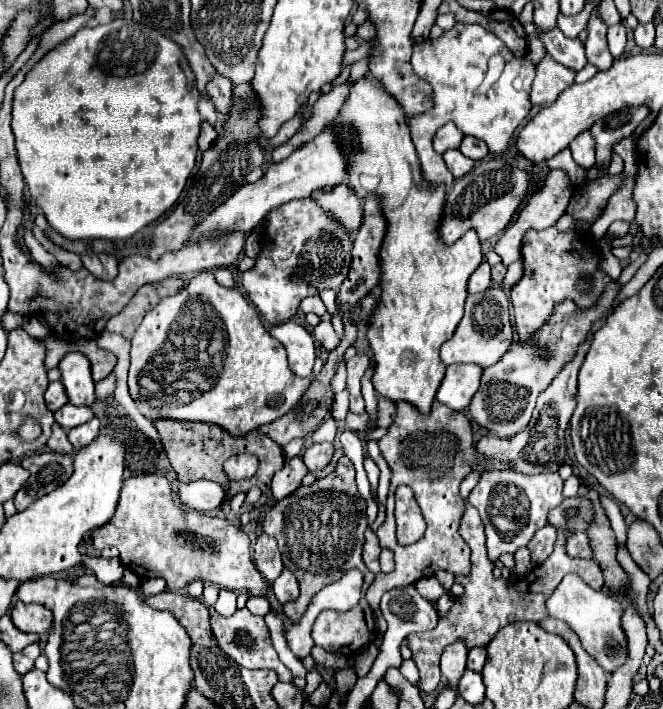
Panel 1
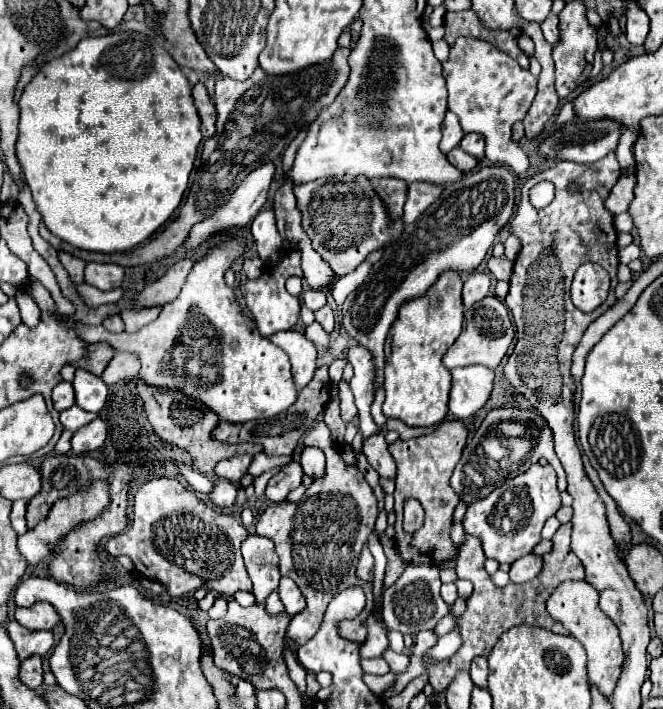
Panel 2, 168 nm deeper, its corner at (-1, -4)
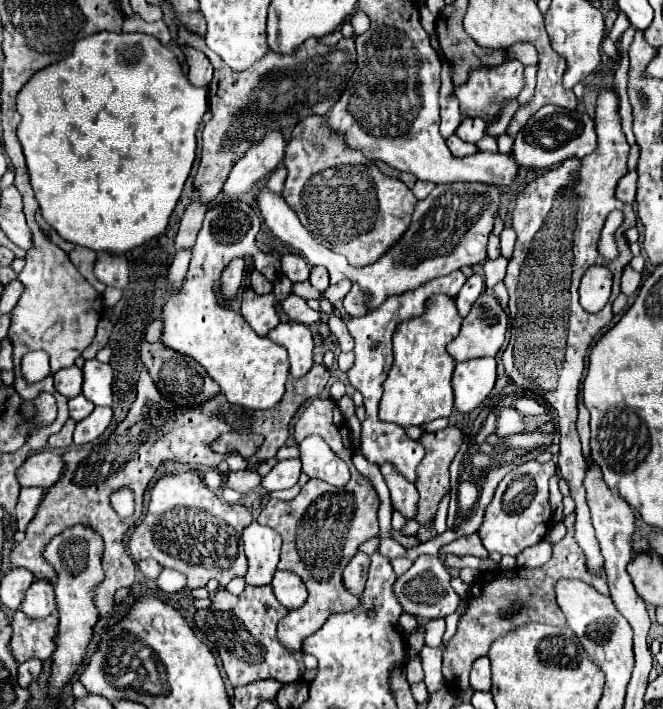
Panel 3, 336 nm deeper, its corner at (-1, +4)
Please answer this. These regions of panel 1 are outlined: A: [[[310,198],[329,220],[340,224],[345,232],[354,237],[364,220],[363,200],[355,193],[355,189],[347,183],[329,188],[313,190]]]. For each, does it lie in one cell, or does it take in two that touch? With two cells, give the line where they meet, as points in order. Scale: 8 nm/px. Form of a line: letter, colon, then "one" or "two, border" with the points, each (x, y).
A: one

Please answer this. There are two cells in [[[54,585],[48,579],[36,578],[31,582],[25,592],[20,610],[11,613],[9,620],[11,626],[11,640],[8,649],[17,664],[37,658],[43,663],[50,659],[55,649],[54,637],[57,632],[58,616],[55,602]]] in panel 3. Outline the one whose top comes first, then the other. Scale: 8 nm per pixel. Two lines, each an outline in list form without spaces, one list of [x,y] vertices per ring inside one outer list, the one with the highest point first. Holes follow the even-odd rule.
[[[36,578],[25,592],[20,610],[31,619],[44,619],[56,614],[54,585],[48,579]]]
[[[21,610],[11,613],[11,640],[8,649],[17,664],[37,658],[43,663],[50,659],[55,649],[58,616],[48,615],[44,619],[31,619]]]

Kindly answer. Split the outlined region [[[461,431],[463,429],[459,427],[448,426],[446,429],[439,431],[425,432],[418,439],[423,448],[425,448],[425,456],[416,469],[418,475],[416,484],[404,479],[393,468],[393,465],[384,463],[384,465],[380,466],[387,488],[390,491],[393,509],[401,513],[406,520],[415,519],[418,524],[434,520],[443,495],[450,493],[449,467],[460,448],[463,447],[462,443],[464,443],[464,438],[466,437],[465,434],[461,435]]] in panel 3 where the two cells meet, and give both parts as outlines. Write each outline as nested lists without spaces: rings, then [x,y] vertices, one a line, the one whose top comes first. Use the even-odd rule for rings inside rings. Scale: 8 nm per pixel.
[[[448,426],[446,429],[439,431],[425,432],[418,439],[423,448],[425,448],[425,456],[416,469],[418,475],[416,489],[419,492],[418,510],[416,513],[416,522],[418,524],[434,520],[443,495],[450,493],[449,467],[460,448],[463,447],[462,443],[464,443],[464,438],[466,437],[465,434],[461,435],[461,431],[463,429],[459,427]]]
[[[384,463],[380,470],[389,488],[393,509],[401,513],[406,520],[416,520],[419,502],[416,484],[404,479],[391,464]]]

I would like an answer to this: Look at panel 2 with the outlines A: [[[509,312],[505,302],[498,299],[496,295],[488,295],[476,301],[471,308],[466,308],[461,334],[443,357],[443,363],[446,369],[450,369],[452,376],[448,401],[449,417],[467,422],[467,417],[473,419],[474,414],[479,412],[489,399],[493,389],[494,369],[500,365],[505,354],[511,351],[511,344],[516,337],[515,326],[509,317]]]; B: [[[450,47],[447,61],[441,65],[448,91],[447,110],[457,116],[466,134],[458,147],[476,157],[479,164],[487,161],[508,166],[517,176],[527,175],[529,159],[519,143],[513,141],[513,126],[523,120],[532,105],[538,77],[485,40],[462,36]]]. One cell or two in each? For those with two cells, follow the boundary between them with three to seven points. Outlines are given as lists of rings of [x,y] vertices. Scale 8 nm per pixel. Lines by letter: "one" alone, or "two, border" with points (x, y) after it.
A: two, border (450, 370), (459, 366), (478, 363), (488, 366), (493, 370)
B: two, border (465, 133), (477, 132), (483, 138), (485, 143), (485, 160)

